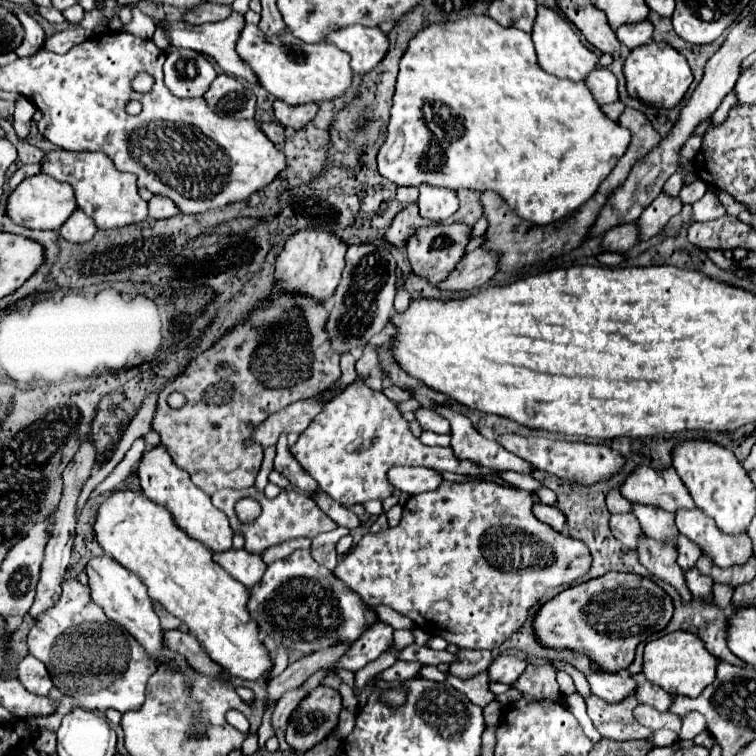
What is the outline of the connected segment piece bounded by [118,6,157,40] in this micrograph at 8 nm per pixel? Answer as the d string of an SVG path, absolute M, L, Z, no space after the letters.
M136 6L132 8L133 18L118 32L126 32L142 39L151 39L157 26L152 19L143 19L143 13Z

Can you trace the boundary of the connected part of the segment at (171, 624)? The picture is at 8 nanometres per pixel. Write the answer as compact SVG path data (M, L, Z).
M154 602L154 610L156 610L156 614L160 616L160 624L162 624L164 630L174 630L174 628L180 626L180 620L178 620L176 616L168 614L160 602Z

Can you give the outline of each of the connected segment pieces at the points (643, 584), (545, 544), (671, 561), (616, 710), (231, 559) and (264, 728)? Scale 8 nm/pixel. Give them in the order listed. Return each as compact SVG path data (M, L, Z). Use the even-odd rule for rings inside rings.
M608 572L602 578L594 578L588 582L570 586L568 590L560 592L558 596L554 596L546 604L542 604L532 620L532 628L534 628L536 642L542 644L544 648L586 654L594 664L598 664L600 670L620 672L632 664L634 650L642 640L664 630L664 626L672 618L672 612L674 612L674 606L672 606L670 596L660 586L656 586L652 580L640 578L636 574Z
M444 480L436 492L410 496L398 526L364 534L338 562L334 574L358 592L366 604L390 606L430 636L442 636L460 648L494 650L528 618L528 614L514 612L526 612L548 590L586 576L592 564L588 546L536 520L532 504L532 496L526 490L506 488L496 482L456 484Z
M642 536L638 544L638 556L640 556L640 564L646 566L652 572L652 576L668 582L678 590L684 604L692 600L692 592L686 586L684 572L676 564L678 554L672 544L660 544L648 536Z
M590 696L586 700L588 716L592 718L596 730L602 738L610 740L644 740L652 734L652 730L640 726L632 716L634 708L638 706L636 696L628 696L622 702L608 704L598 696Z
M246 548L240 550L228 550L228 552L220 552L214 554L214 560L238 582L242 582L248 590L252 590L252 586L260 584L264 572L266 572L266 564L262 560L262 554L254 554L248 552Z
M272 704L270 708L268 708L263 716L262 724L257 731L258 733L258 745L260 748L263 748L265 746L266 740L268 740L270 737L275 735L275 730L271 726L271 717L272 712L275 708L276 704Z

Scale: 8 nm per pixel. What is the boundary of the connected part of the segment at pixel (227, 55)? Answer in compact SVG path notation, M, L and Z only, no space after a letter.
M232 12L232 16L228 20L222 20L218 24L202 24L202 26L192 26L186 22L166 22L166 36L170 38L172 46L180 46L180 48L190 48L196 50L200 54L206 54L210 58L216 60L216 64L226 72L232 74L236 78L246 80L252 86L260 86L256 80L256 74L252 74L252 68L248 68L248 64L244 64L244 60L240 60L240 54L236 52L236 40L240 38L240 30L244 28L244 18L238 16L236 12Z

